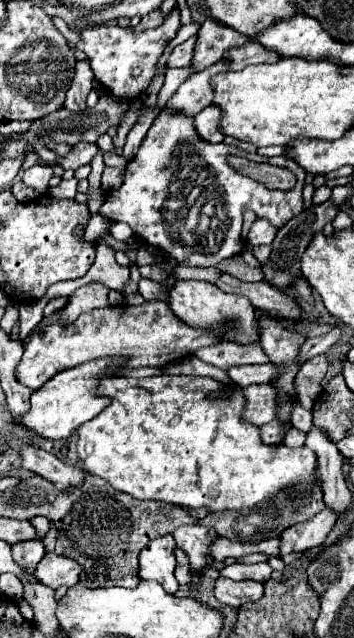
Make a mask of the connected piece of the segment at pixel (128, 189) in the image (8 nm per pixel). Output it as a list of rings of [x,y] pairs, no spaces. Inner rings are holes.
[[[161,112],[153,126],[149,128],[143,144],[139,146],[137,156],[127,164],[125,170],[125,180],[121,188],[111,190],[107,194],[105,204],[101,206],[101,216],[105,216],[111,222],[127,222],[135,236],[143,240],[149,246],[161,248],[169,258],[177,260],[181,266],[217,266],[223,260],[229,260],[233,256],[239,256],[245,248],[245,242],[241,238],[241,220],[243,212],[247,209],[254,210],[258,217],[269,220],[277,229],[282,228],[287,220],[291,220],[295,214],[303,210],[303,184],[305,184],[305,170],[299,168],[293,160],[285,156],[275,156],[275,158],[265,158],[259,154],[247,154],[239,150],[237,146],[227,146],[227,144],[209,144],[201,140],[193,128],[193,118],[181,116],[181,114],[169,114]],[[227,154],[233,156],[245,156],[255,162],[263,164],[273,164],[287,168],[295,174],[297,184],[293,190],[271,190],[265,188],[265,184],[243,176],[235,168],[227,164]]]

